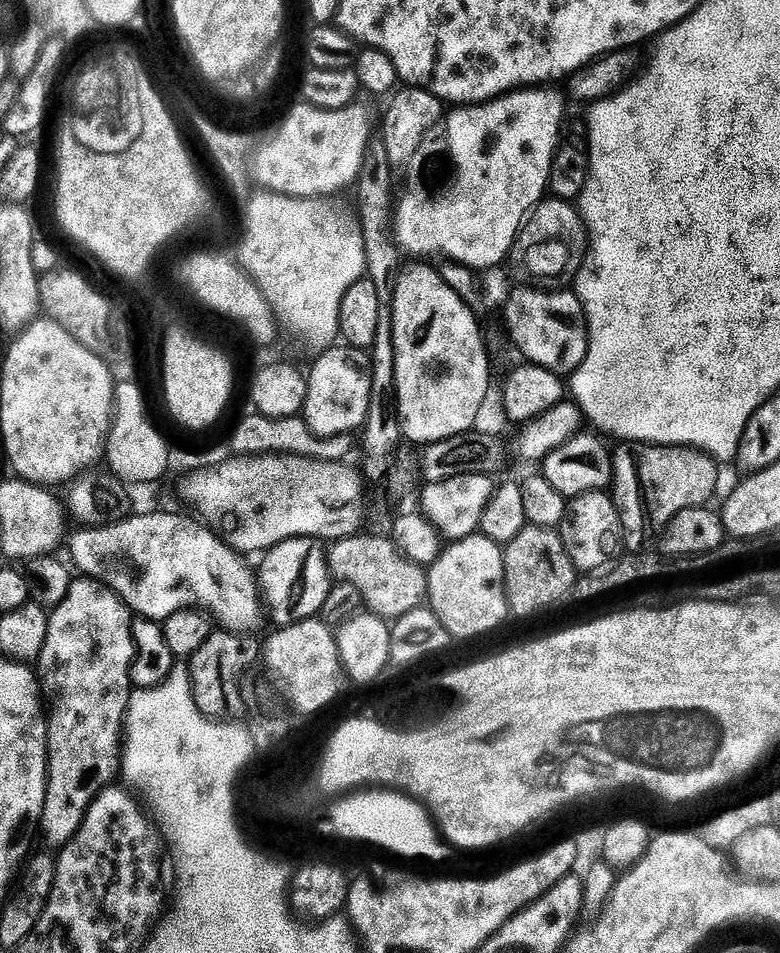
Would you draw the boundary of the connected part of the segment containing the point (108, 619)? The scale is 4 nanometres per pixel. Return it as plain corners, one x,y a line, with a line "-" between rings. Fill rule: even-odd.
87,578
73,579
66,598
51,609
48,617
46,646
42,646
38,661
48,707
48,789
42,828
62,846
68,843
78,826
82,826
94,798
113,783
112,775
118,772
128,700
134,691
132,666
136,658
136,643
132,640
133,623
134,613
122,602
118,593
97,580

